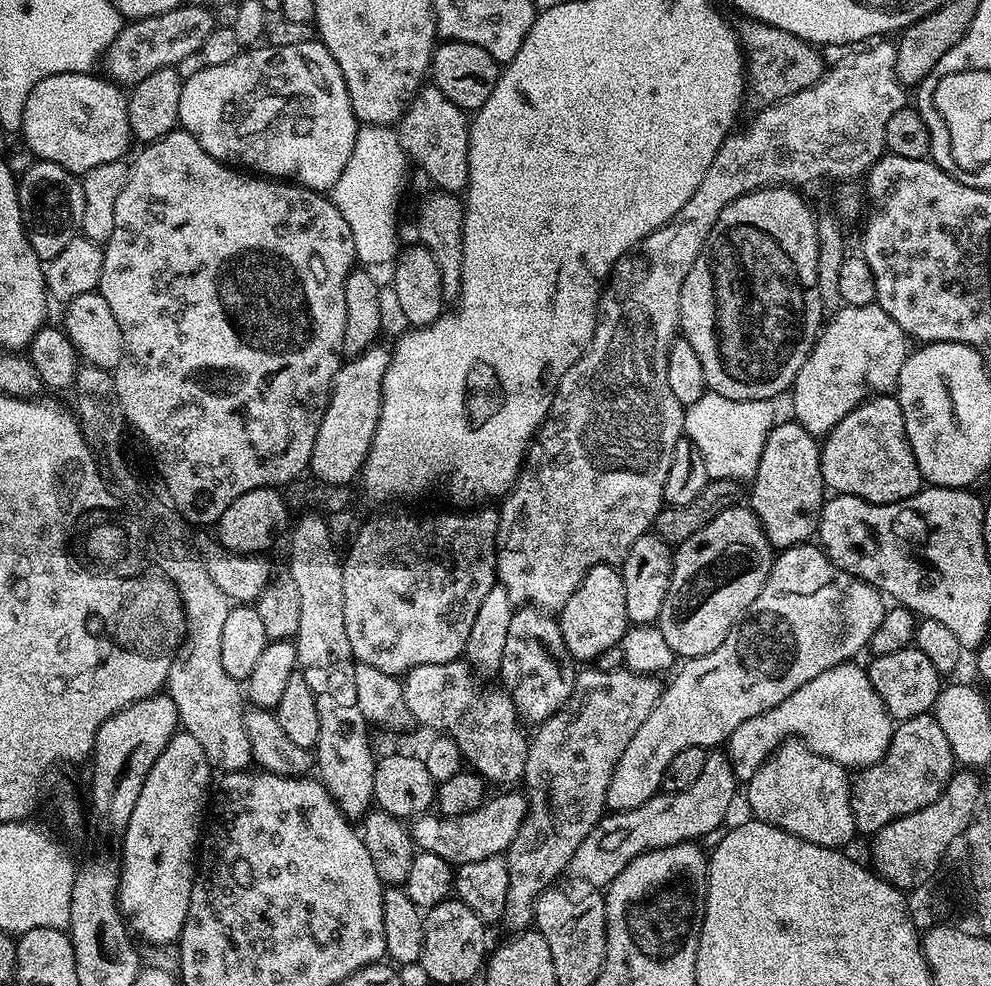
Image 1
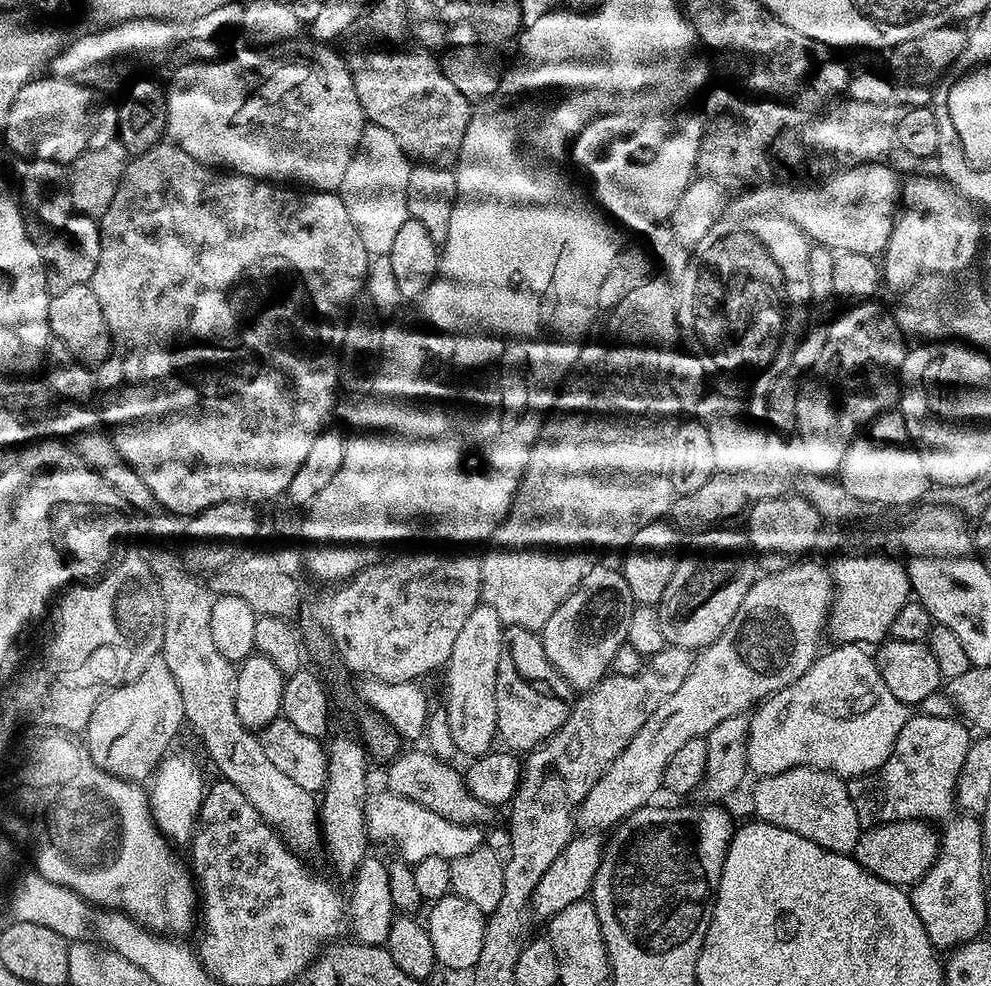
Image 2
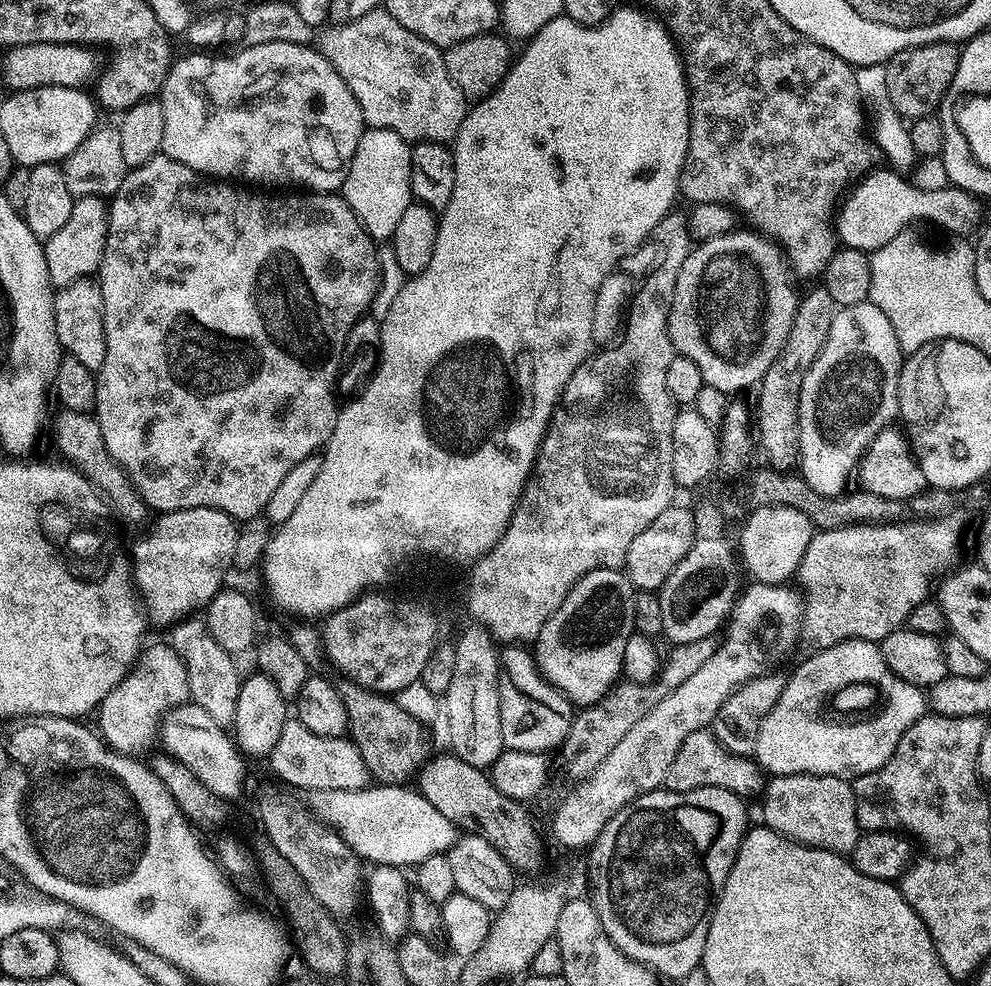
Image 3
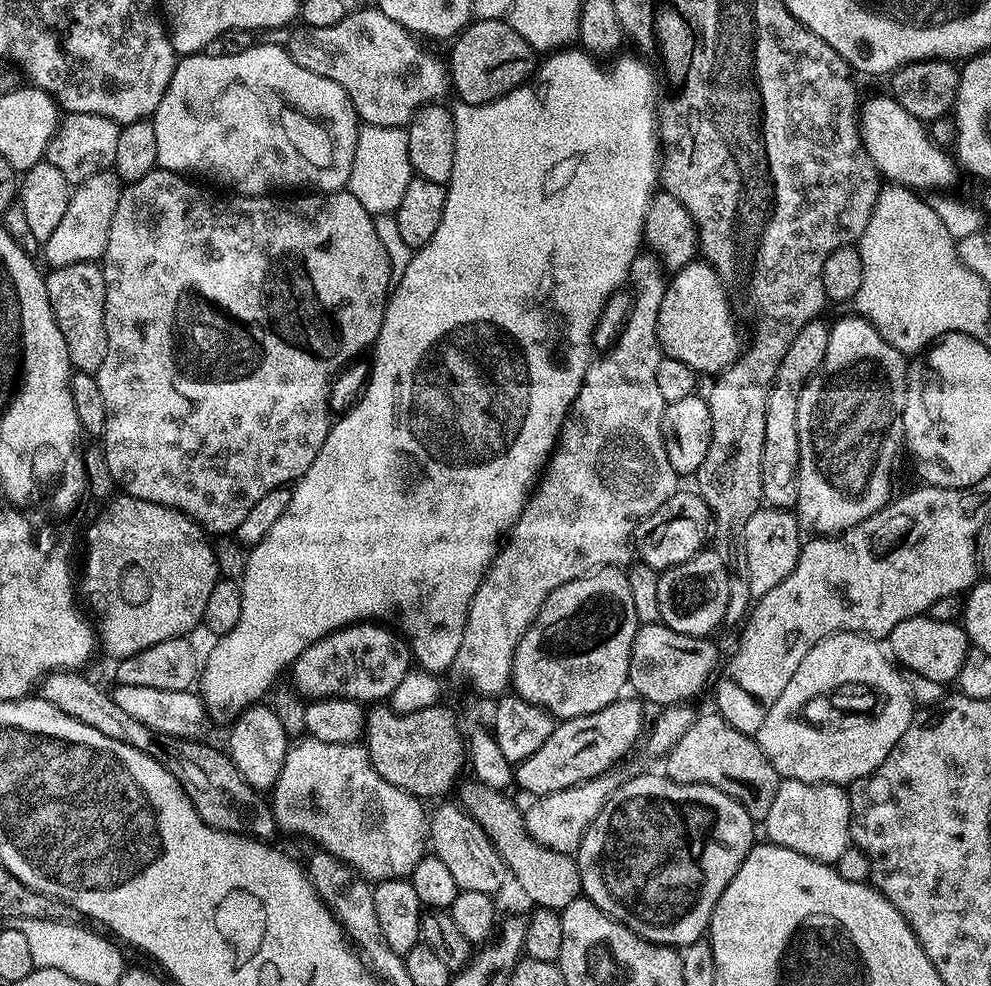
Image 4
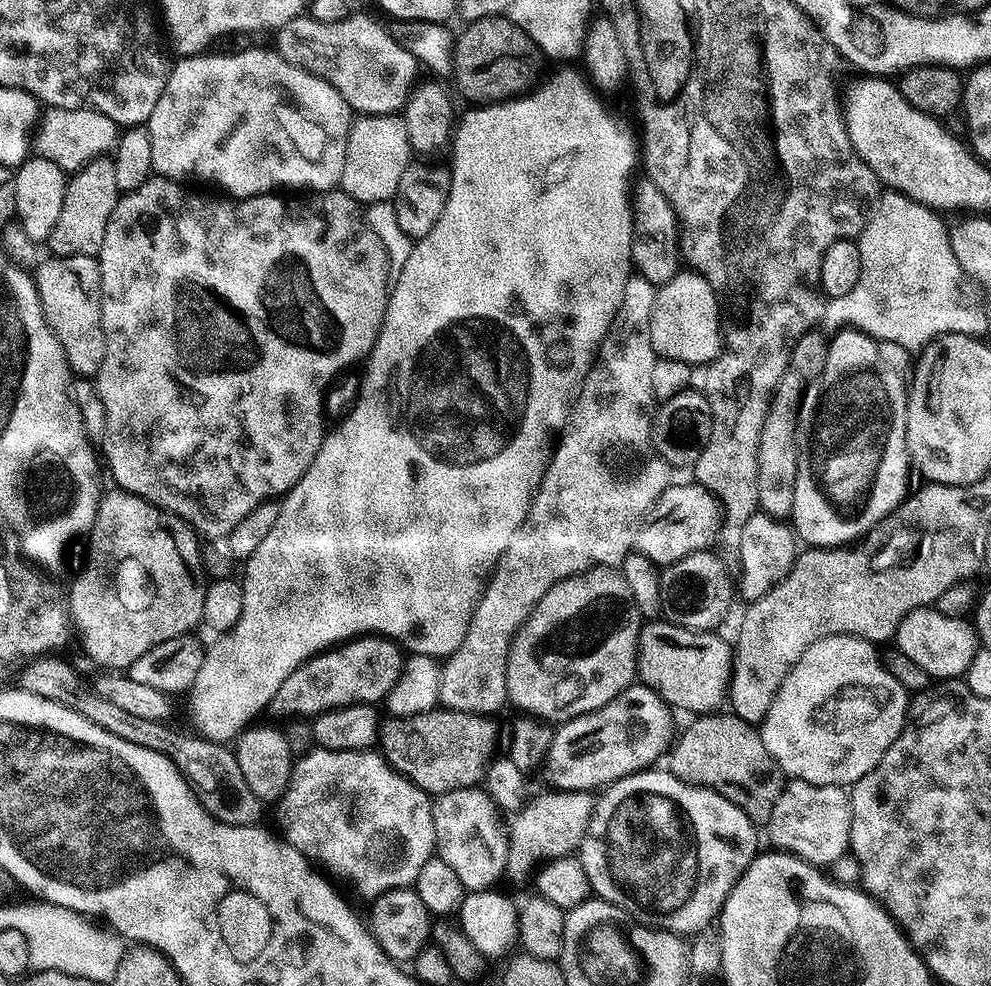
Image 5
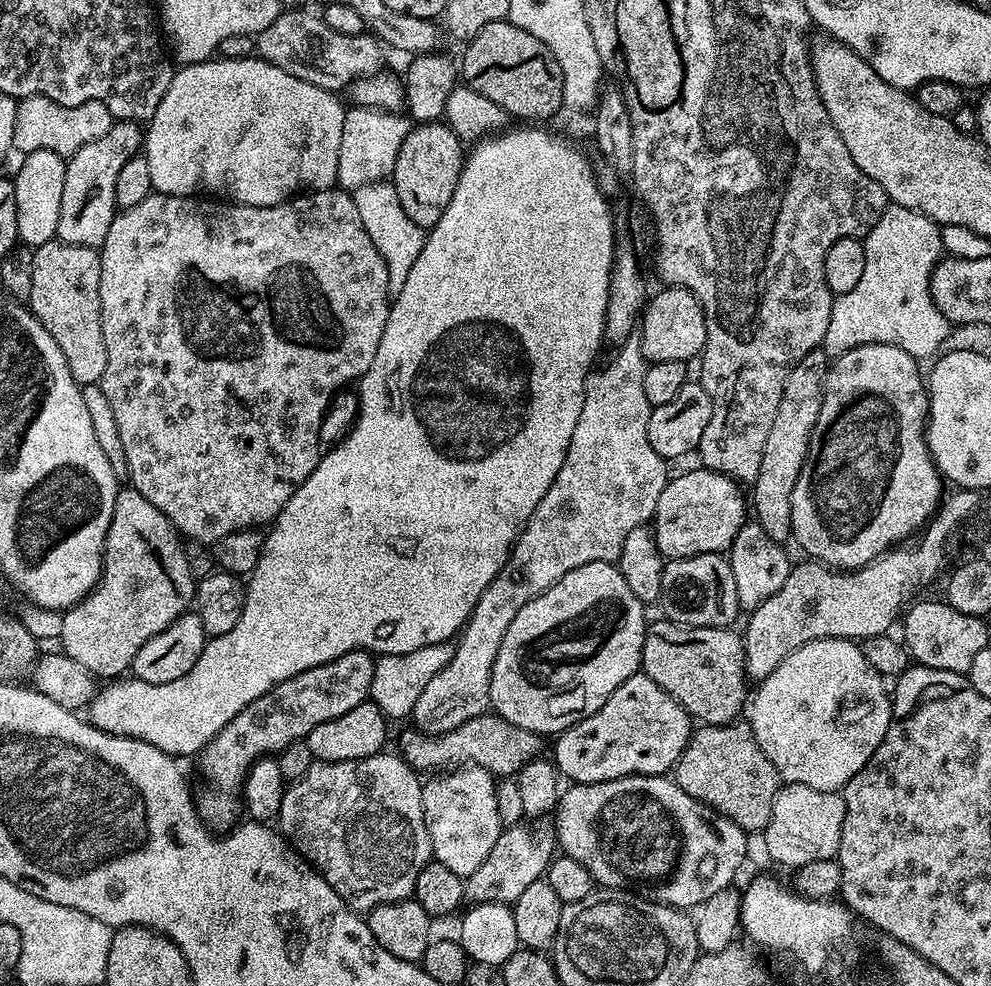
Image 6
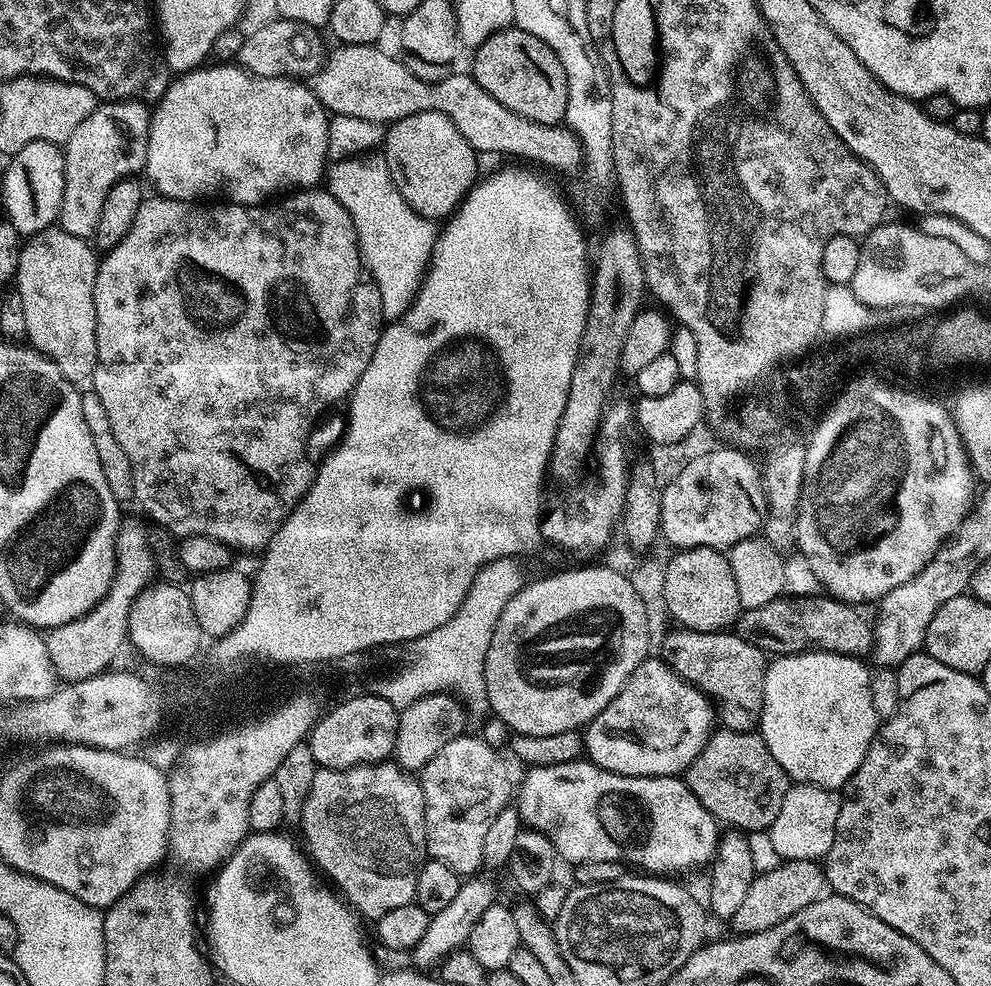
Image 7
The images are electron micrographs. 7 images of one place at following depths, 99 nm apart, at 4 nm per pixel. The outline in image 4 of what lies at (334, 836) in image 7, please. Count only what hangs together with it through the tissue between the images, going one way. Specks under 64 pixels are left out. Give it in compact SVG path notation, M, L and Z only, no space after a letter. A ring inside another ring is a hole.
M300 738L289 747L286 754L286 762L282 766L282 774L275 782L274 789L270 794L272 812L276 816L276 823L281 829L288 832L298 832L302 836L309 836L321 849L328 851L332 856L339 857L340 860L355 868L365 880L369 882L379 882L382 880L398 880L411 877L414 866L426 855L426 841L430 836L430 820L424 816L425 806L419 799L408 792L399 789L398 786L391 785L390 782L382 778L375 770L368 757L368 751L363 743L339 744L338 742L318 742L311 738Z

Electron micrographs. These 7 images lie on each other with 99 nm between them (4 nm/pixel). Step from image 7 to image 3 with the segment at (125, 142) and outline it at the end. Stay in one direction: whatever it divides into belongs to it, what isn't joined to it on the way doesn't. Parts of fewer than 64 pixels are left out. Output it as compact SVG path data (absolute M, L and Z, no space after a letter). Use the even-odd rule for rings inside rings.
M99 196L73 199L66 226L62 226L62 230L58 230L58 234L54 234L49 240L43 241L46 270L53 285L63 286L75 280L95 277L100 270L107 233L108 204Z

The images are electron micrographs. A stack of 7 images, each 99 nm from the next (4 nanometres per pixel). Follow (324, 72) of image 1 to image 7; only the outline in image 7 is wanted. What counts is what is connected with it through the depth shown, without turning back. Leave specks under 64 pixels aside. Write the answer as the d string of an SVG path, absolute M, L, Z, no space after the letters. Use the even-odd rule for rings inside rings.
M220 62L215 65L217 68L208 68L201 66L195 71L185 72L177 75L169 83L164 91L164 97L155 105L154 111L150 116L148 126L148 153L146 154L146 176L152 179L152 184L157 193L161 196L169 196L175 200L191 200L193 202L203 201L205 198L219 198L224 202L233 204L264 204L281 194L291 194L297 190L312 190L317 187L316 184L325 179L326 169L329 167L330 159L328 157L328 121L330 113L324 107L315 91L308 88L307 83L301 82L296 78L262 78L254 76L245 68L237 66L232 62Z

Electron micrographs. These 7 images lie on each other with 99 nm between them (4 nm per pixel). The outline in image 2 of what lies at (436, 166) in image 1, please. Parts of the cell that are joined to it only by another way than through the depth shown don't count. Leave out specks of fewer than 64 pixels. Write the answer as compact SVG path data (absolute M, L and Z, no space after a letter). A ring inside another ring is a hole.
M419 46L411 47L405 52L360 52L357 56L347 57L354 90L358 94L358 102L362 102L364 119L369 124L377 124L392 131L398 145L413 161L441 166L455 165L462 138L466 135L466 126L472 117L473 101L458 94L458 89L450 83L450 78L442 74L440 61L431 51Z

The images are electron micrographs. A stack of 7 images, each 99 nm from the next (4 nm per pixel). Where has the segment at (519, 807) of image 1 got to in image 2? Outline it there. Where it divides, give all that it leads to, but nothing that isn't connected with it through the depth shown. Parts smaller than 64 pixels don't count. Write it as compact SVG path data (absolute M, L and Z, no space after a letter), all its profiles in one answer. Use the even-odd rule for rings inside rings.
M381 790L367 801L364 807L367 834L380 844L393 844L395 855L409 865L422 862L422 858L446 858L457 860L462 854L470 854L485 843L485 829L479 824L459 824L442 818L442 814L434 814L434 810L426 810L426 806L418 806L418 802L410 802L387 790Z

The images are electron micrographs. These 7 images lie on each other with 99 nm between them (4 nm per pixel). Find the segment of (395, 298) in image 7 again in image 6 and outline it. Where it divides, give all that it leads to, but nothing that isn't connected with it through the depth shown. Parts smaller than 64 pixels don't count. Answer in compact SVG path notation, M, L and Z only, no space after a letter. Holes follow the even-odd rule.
M387 179L362 185L352 192L352 197L354 206L358 206L362 226L366 226L366 234L370 234L370 242L378 246L378 254L382 254L382 262L386 262L389 293L395 294L398 290L402 290L402 282L406 282L406 274L410 274L410 266L414 266L414 258L422 254L422 246L426 239L425 229L410 222L410 218L406 218L406 210L402 210L398 202L398 194Z

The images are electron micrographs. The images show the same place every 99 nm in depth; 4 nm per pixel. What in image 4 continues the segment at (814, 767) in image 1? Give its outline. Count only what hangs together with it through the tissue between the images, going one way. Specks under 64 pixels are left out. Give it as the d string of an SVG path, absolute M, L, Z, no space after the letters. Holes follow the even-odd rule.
M781 779L778 794L774 794L774 803L770 806L770 814L762 821L762 828L768 831L767 839L771 843L821 860L823 864L832 864L840 860L850 846L851 817L848 794L841 785Z

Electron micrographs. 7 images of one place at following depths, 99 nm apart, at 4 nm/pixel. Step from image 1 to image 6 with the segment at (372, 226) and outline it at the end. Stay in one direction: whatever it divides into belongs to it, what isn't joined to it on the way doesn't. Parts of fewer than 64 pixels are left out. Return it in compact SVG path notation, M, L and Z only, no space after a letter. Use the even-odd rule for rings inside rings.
M349 107L344 114L341 149L338 150L337 183L346 190L387 179L397 161L398 151L411 128L409 119L401 113L384 112L375 108Z

